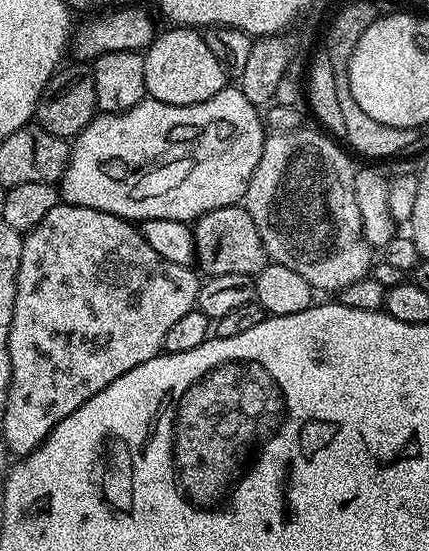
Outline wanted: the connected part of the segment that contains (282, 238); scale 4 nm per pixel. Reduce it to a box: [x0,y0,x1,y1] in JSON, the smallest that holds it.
[242,129,373,292]

